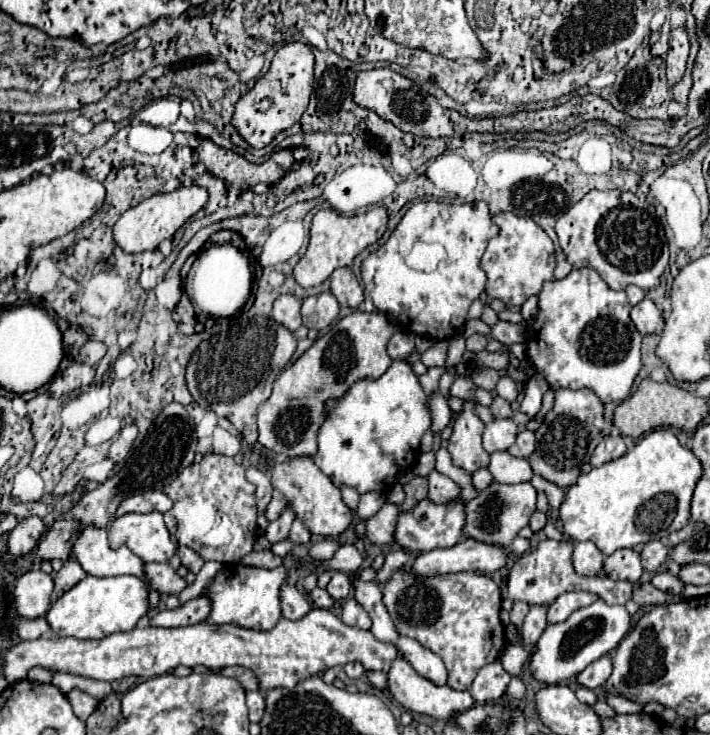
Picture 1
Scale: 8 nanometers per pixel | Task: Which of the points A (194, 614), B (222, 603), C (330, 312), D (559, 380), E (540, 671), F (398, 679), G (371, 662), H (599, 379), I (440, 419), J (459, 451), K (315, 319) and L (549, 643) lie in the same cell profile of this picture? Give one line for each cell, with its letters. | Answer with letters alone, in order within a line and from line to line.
A
B
C K
D H
E L
F
G
I
J

